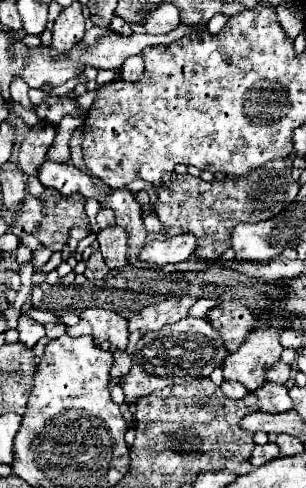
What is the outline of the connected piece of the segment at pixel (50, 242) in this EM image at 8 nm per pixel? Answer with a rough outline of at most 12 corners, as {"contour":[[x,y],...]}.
{"contour":[[43,193],[45,219],[35,237],[59,251],[67,231],[89,225],[81,195]]}

